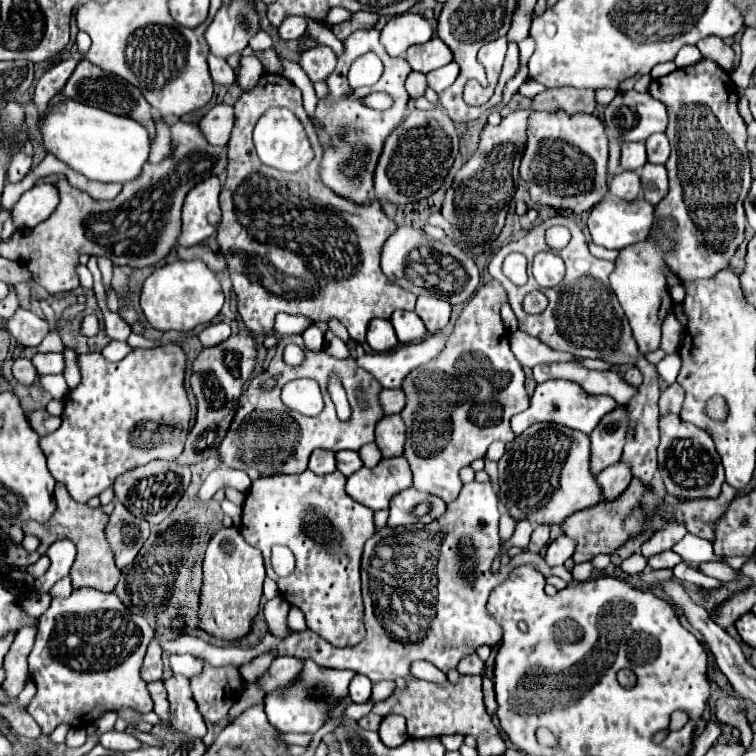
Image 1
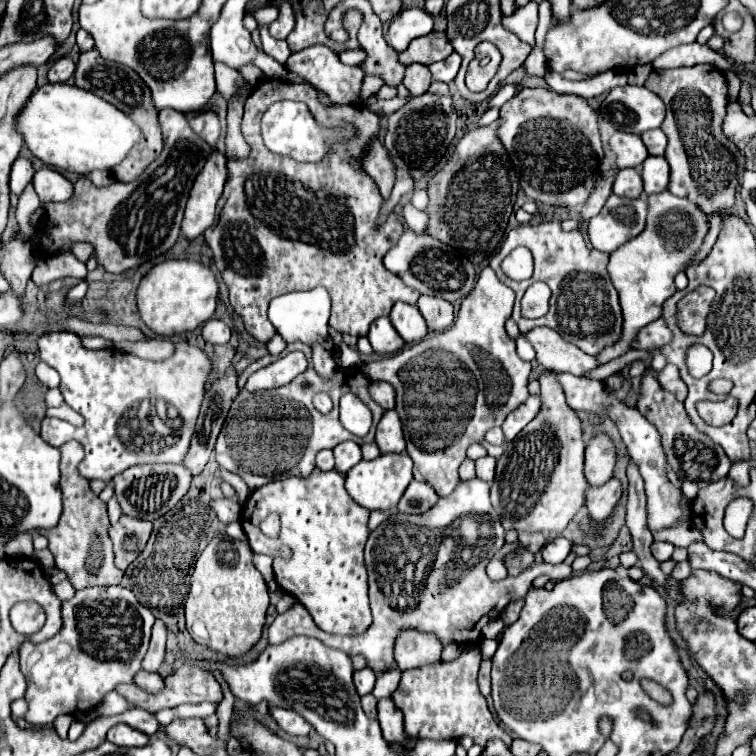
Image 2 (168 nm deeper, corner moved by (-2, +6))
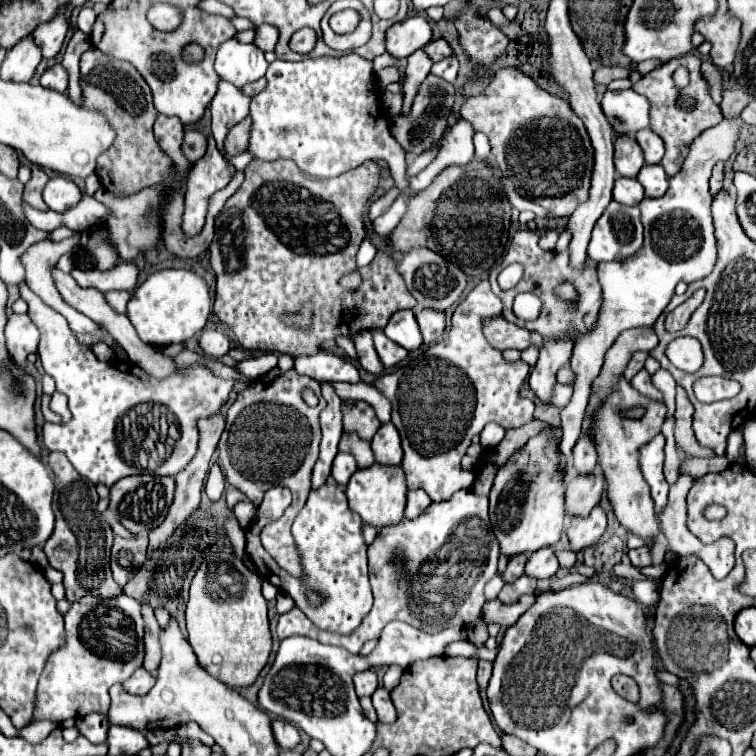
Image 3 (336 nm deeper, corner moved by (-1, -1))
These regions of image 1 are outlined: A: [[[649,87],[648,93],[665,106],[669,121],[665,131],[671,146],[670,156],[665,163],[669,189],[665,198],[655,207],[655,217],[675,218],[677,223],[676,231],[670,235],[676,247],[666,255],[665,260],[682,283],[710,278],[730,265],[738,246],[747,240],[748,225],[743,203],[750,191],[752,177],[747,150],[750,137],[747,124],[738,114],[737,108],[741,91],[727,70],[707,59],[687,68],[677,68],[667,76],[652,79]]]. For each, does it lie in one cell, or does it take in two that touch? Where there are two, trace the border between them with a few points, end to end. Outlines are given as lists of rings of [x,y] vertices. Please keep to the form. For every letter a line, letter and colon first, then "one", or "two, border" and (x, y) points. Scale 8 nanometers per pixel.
A: one

